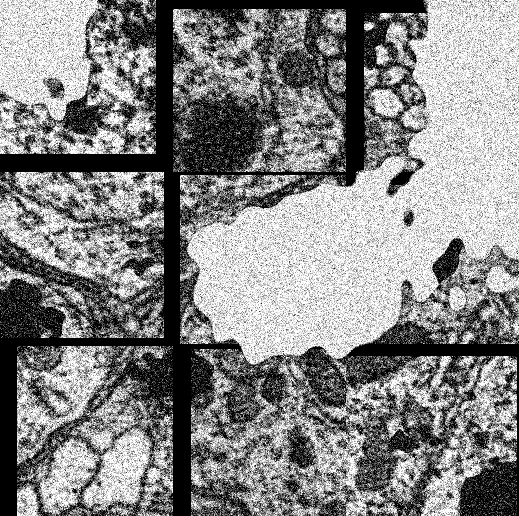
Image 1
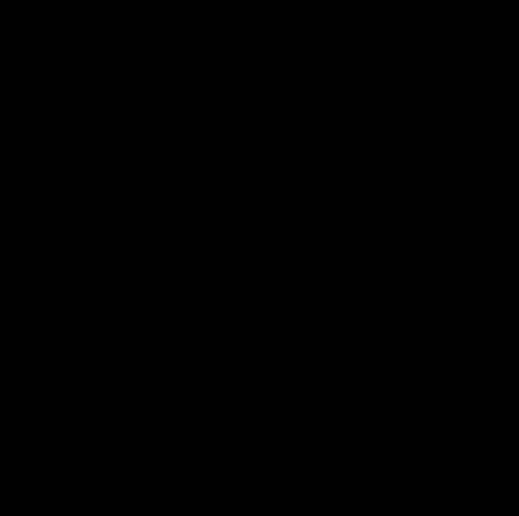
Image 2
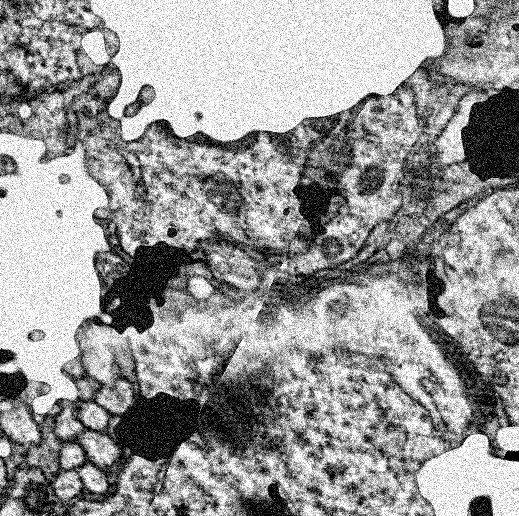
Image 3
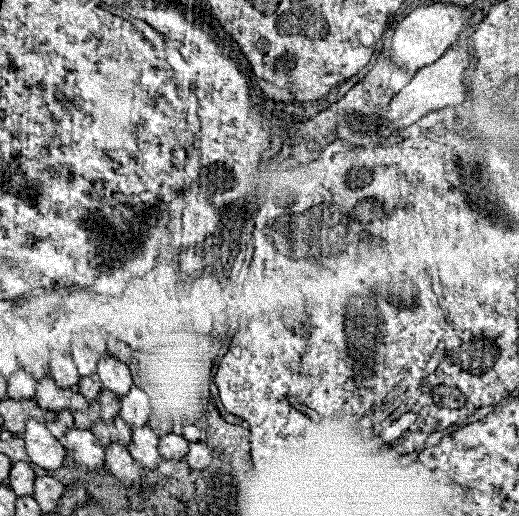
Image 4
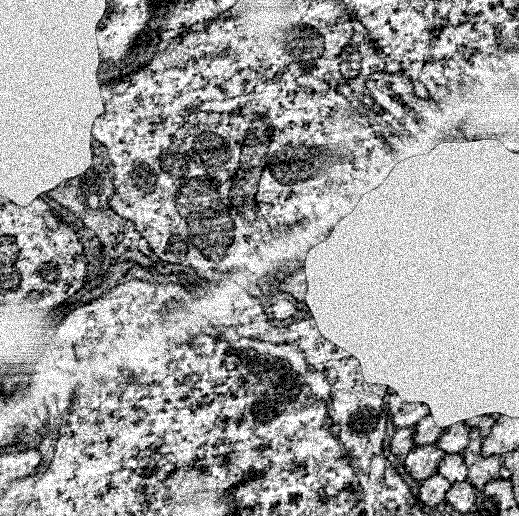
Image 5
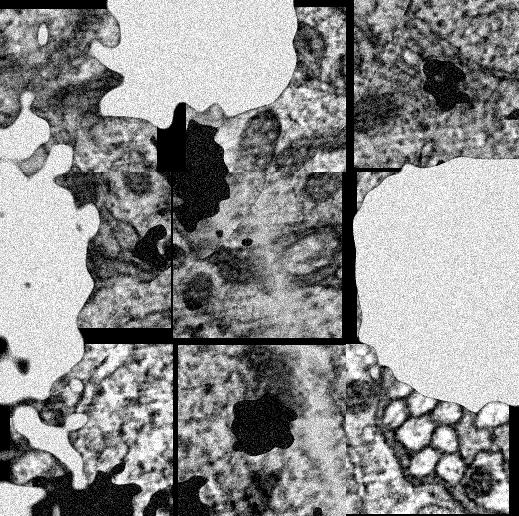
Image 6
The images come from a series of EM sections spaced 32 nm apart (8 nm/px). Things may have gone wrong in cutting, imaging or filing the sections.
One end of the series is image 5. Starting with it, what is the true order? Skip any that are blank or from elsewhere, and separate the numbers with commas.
5, 4, 6, 3, 1

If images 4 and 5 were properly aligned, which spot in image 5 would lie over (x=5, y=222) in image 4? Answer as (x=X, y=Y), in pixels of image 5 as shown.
(x=285, y=496)

